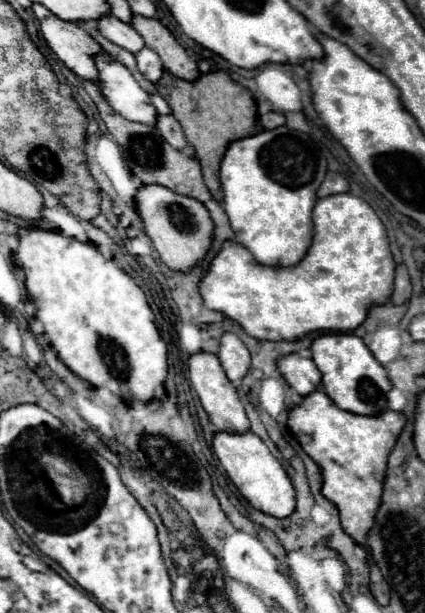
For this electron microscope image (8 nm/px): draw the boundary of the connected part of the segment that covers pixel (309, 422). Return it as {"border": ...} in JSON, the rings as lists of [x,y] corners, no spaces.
{"border":[[[315,390],[291,410],[287,424],[293,434],[313,436],[313,440],[303,440],[301,448],[321,466],[323,494],[339,508],[343,530],[363,546],[365,534],[369,534],[369,526],[373,526],[373,514],[377,514],[377,506],[381,506],[389,450],[393,450],[407,418],[393,410],[381,416],[351,414],[337,408],[325,392]]]}

